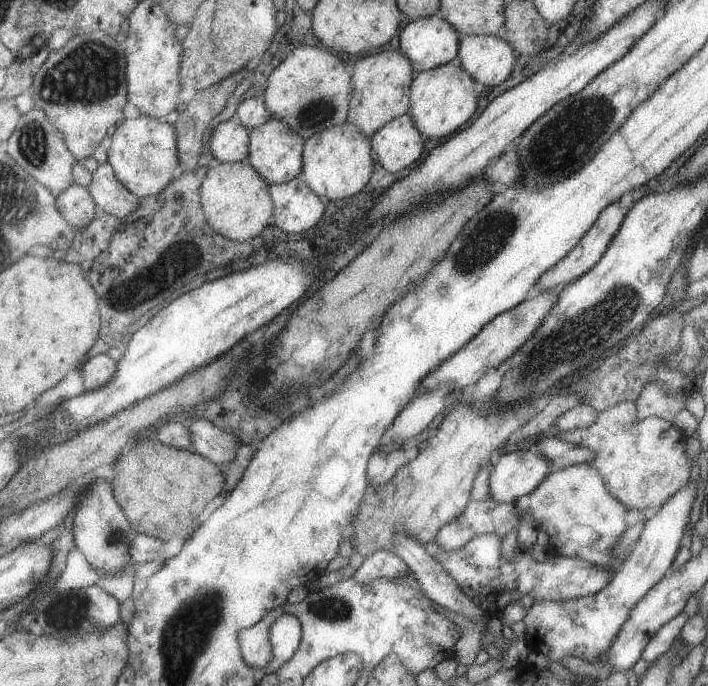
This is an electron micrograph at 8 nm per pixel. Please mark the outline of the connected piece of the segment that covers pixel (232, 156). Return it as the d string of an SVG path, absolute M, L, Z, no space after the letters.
M238 119L223 121L213 133L211 150L222 163L250 162L251 130Z

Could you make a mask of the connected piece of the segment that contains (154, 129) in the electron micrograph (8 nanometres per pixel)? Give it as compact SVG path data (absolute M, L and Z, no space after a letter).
M141 115L117 125L111 138L107 160L114 166L119 180L139 198L161 194L180 175L180 150L175 124L169 124L157 117Z

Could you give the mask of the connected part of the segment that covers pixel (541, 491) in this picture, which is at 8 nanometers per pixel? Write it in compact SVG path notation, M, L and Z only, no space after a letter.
M587 463L574 464L564 469L550 470L530 494L529 513L536 527L545 531L548 536L546 549L549 555L577 557L603 567L609 572L615 572L613 566L622 562L621 560L614 560L611 557L610 550L613 543L625 531L623 517L626 512L627 508L609 494L601 475Z

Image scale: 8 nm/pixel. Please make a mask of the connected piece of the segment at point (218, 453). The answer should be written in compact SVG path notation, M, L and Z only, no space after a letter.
M189 417L186 425L192 434L193 450L205 458L222 466L236 455L238 449L236 436L213 424L209 419Z

